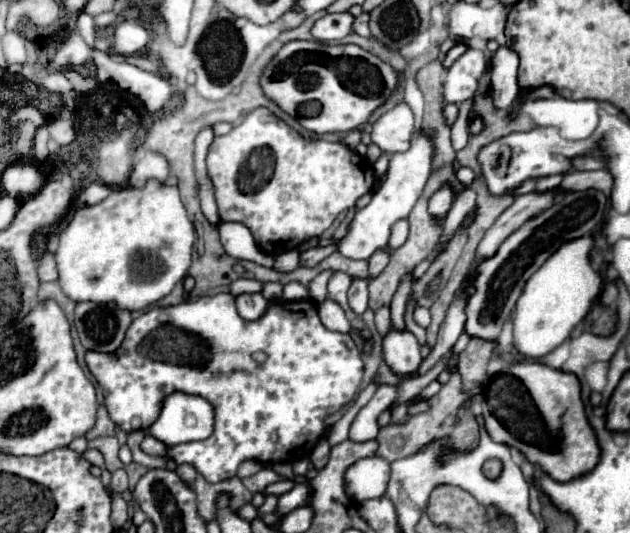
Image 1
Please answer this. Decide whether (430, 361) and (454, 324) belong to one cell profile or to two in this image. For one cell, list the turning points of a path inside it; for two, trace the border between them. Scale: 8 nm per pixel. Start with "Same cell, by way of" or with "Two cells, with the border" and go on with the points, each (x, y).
Same cell, by way of (446, 343)

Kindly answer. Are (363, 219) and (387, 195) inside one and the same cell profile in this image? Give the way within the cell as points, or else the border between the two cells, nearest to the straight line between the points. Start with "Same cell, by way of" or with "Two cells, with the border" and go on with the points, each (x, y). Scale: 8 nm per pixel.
Same cell, by way of (394, 201)

